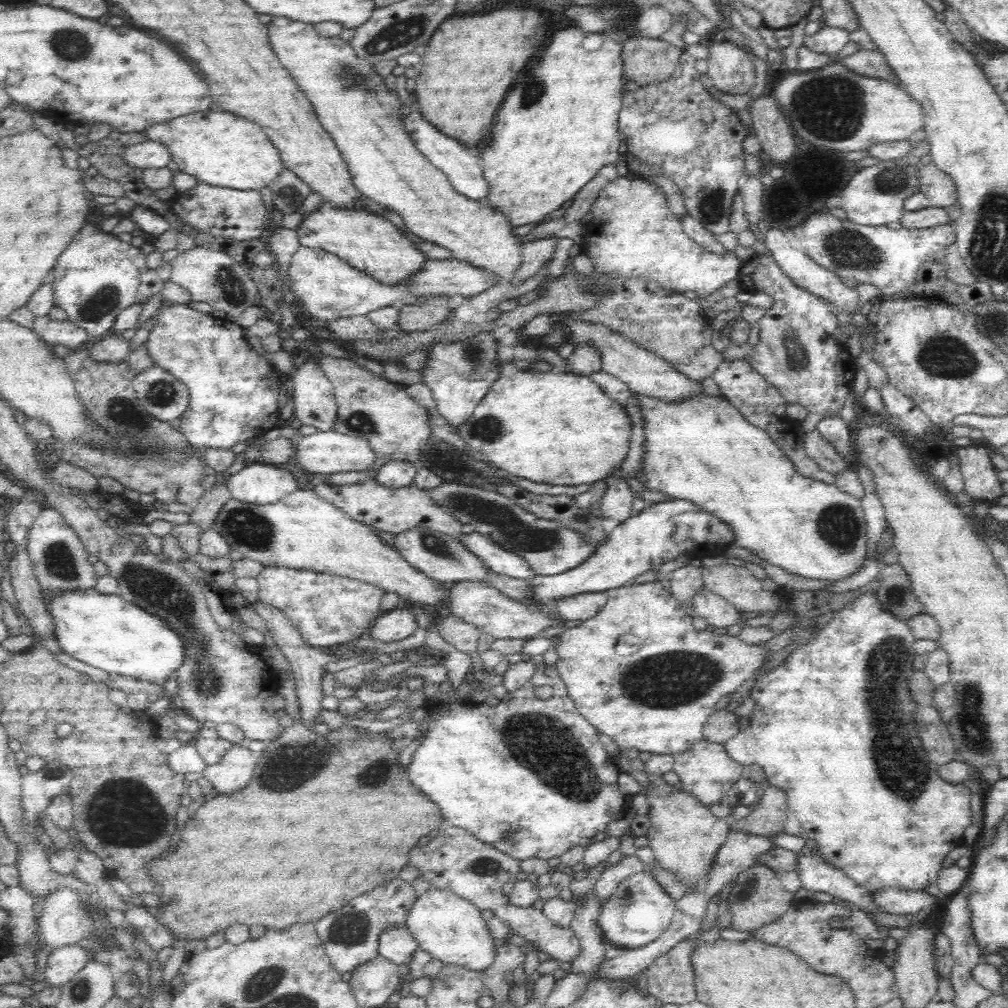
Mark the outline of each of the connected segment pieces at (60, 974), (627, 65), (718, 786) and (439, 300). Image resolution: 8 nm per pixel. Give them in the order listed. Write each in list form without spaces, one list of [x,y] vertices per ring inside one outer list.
[[[66,944],[51,950],[44,968],[45,981],[50,986],[62,986],[80,972],[88,962],[86,944]]]
[[[638,35],[622,45],[623,74],[642,86],[662,82],[674,72],[682,53],[661,39]]]
[[[707,739],[696,742],[689,750],[673,756],[672,770],[678,775],[680,785],[688,793],[692,793],[707,807],[726,798],[734,784],[742,777],[743,766],[732,760],[725,744],[712,743]]]
[[[444,296],[421,298],[418,302],[399,305],[397,325],[403,333],[424,332],[444,323],[451,313]]]

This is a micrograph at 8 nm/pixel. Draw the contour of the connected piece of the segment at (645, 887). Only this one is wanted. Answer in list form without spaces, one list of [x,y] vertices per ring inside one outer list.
[[[644,868],[618,884],[618,888],[601,908],[597,923],[608,944],[632,949],[656,940],[668,928],[674,913],[675,900],[657,883],[650,869]]]

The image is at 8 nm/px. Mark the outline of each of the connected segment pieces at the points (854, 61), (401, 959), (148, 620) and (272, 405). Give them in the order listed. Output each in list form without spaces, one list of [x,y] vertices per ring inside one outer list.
[[[860,48],[859,51],[854,51],[850,56],[838,59],[838,63],[860,76],[880,76],[884,80],[899,84],[899,79],[878,50],[862,50]]]
[[[406,926],[392,927],[380,935],[379,955],[398,966],[409,966],[418,950],[419,944]]]
[[[94,589],[56,593],[45,599],[49,602],[49,611],[55,622],[58,644],[66,654],[88,666],[104,670],[112,676],[136,679],[142,685],[148,682],[161,685],[170,676],[176,678],[177,670],[184,664],[185,644],[181,636],[163,618],[125,601],[120,595],[109,595]]]
[[[162,303],[154,315],[154,327],[144,342],[150,359],[157,367],[166,370],[175,380],[188,386],[190,402],[186,412],[181,416],[180,432],[189,444],[196,449],[228,450],[238,442],[260,437],[268,430],[278,427],[278,396],[283,385],[281,375],[273,368],[256,348],[252,348],[246,338],[246,331],[235,321],[198,312],[184,304]]]

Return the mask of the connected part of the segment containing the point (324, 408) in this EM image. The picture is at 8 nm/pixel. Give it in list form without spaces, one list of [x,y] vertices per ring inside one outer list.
[[[314,362],[303,363],[292,372],[290,380],[294,382],[293,416],[298,418],[298,425],[314,426],[320,432],[334,431],[333,426],[339,413],[337,402],[335,401],[333,385],[322,373],[320,365]]]

